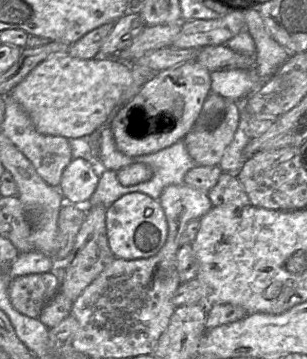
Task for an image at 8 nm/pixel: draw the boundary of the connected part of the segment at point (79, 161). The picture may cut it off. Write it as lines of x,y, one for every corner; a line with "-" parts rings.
75,158
64,169
58,190
65,202
86,205
97,187
99,176
91,164
82,158

